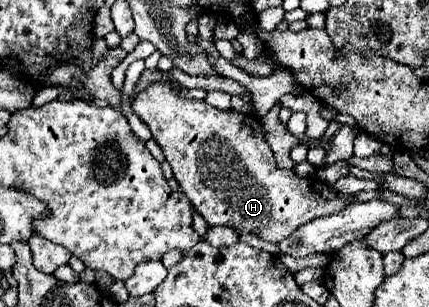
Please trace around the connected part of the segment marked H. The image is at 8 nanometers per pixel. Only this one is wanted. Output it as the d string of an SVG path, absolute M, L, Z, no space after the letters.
M151 82L145 90L137 92L133 110L153 132L153 138L173 168L173 176L179 182L181 192L191 200L191 206L207 220L209 226L231 226L237 232L251 232L267 242L281 242L305 222L339 212L349 204L349 196L337 194L321 180L299 178L293 170L277 168L273 152L263 138L261 122L253 114L219 110L209 106L205 100L181 98L167 82Z

